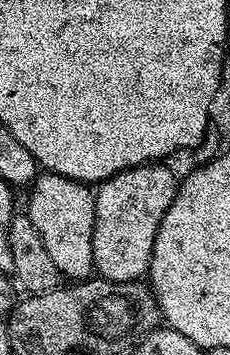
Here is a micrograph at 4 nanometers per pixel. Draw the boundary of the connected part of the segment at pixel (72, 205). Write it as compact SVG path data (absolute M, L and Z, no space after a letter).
M53 172L37 175L30 185L30 191L26 214L30 222L34 222L34 230L38 230L61 277L68 282L89 279L94 272L95 191L87 184Z

